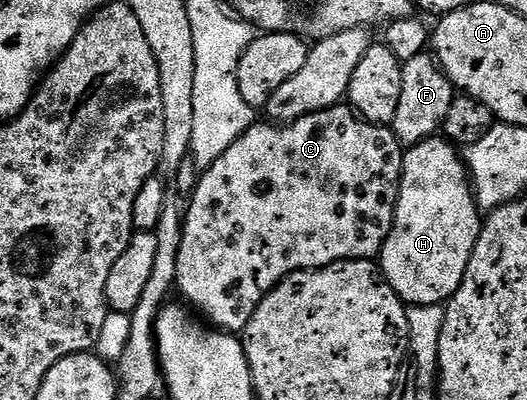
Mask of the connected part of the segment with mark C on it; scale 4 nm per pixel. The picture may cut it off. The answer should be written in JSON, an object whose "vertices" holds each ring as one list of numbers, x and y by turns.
{"vertices":[[336,106,320,112,310,112,308,116,294,120,292,124,254,123,211,166,205,169,198,177,194,192,190,193,191,205,186,205,183,218,181,254,177,254,177,278,175,279,177,292,184,296,182,299,204,321,210,322,216,329,224,332,239,334,249,322,249,318,253,318,257,306,261,306,265,297,286,276,292,276,294,272,307,272,311,268,340,264,343,260,375,260,379,251,385,246,385,238,389,238,395,221,399,183,403,177,404,151,404,145,399,143,399,139,395,137,390,127,370,124,350,106]]}

